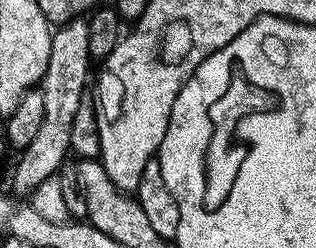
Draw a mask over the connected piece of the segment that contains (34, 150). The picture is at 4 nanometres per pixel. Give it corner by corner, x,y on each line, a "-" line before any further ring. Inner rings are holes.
77,18
68,24
61,24
53,31
50,42
50,62
46,66
46,74
42,81
40,93
44,99
46,114
42,114
42,126
30,142
30,146
23,149
20,161
16,164
16,172
28,190
31,190
48,176
59,173
66,157
69,155
70,126
74,126
74,114
78,111
78,102
85,99
84,83
88,80
88,60
90,61
90,34
88,21

